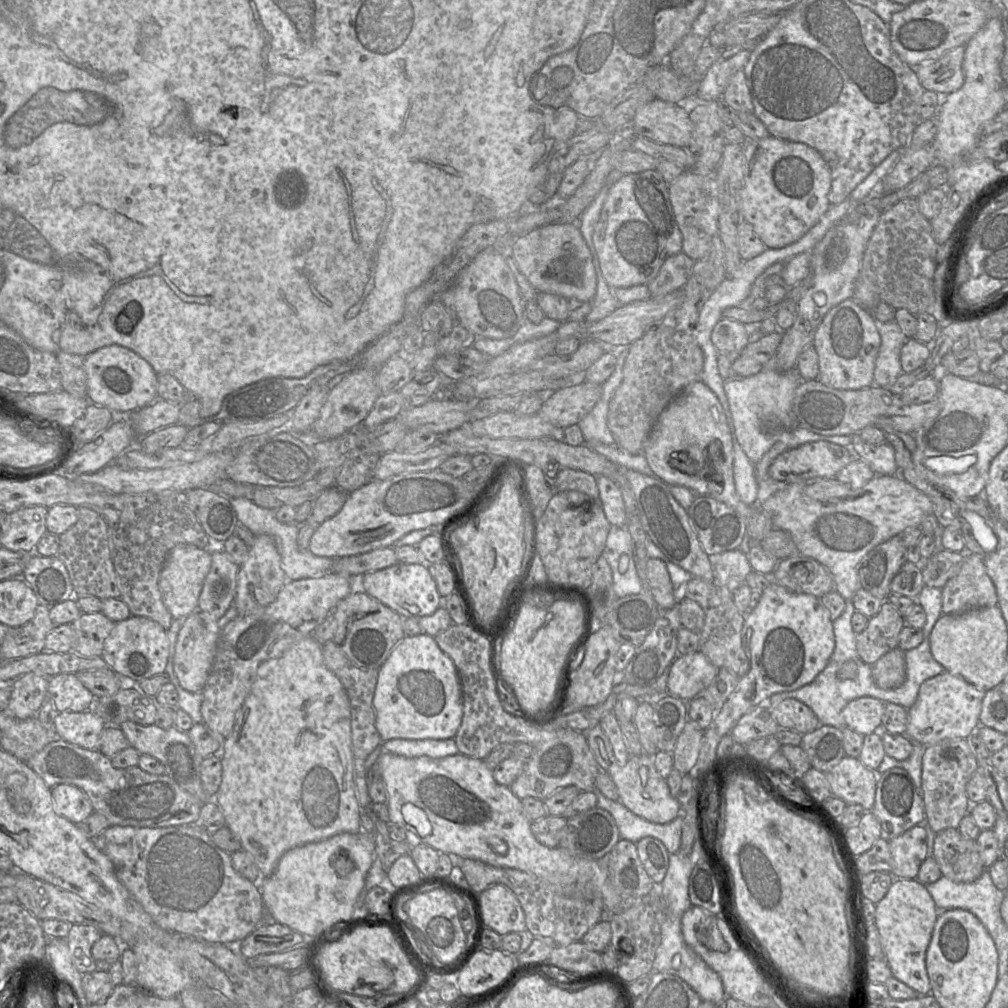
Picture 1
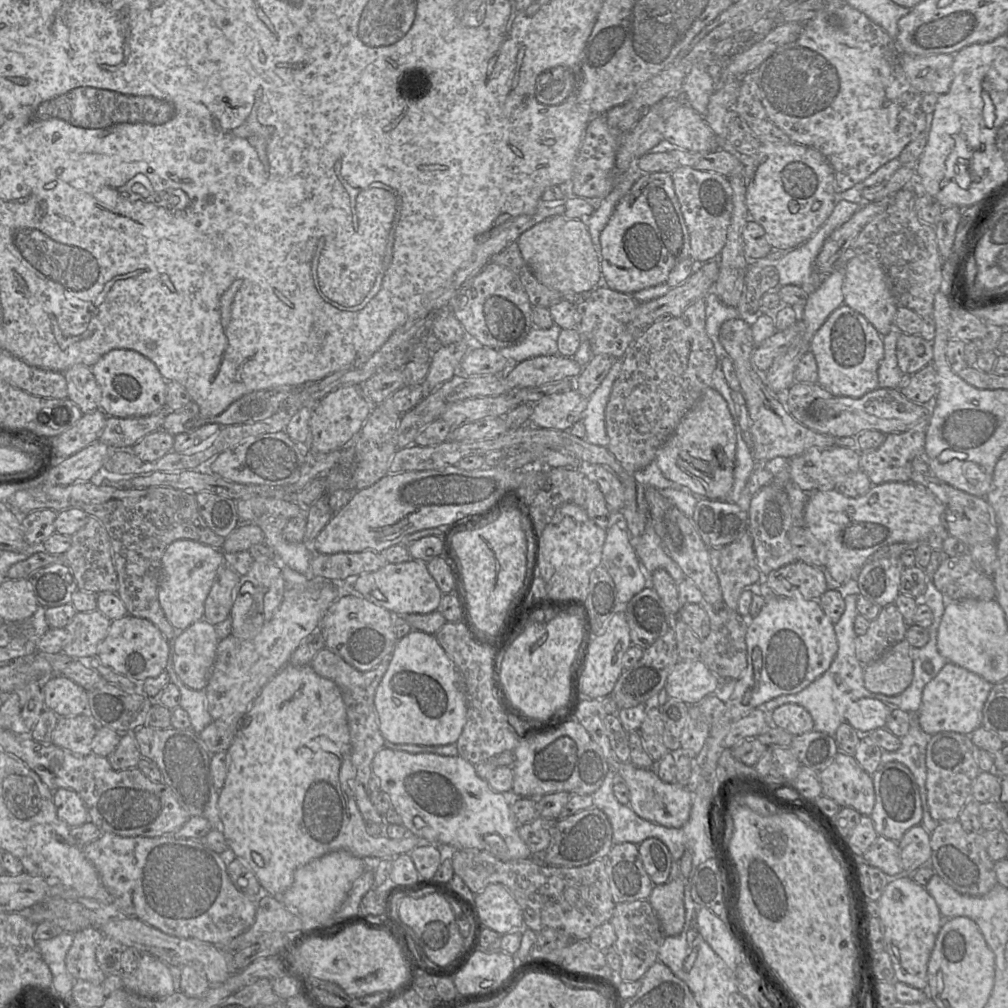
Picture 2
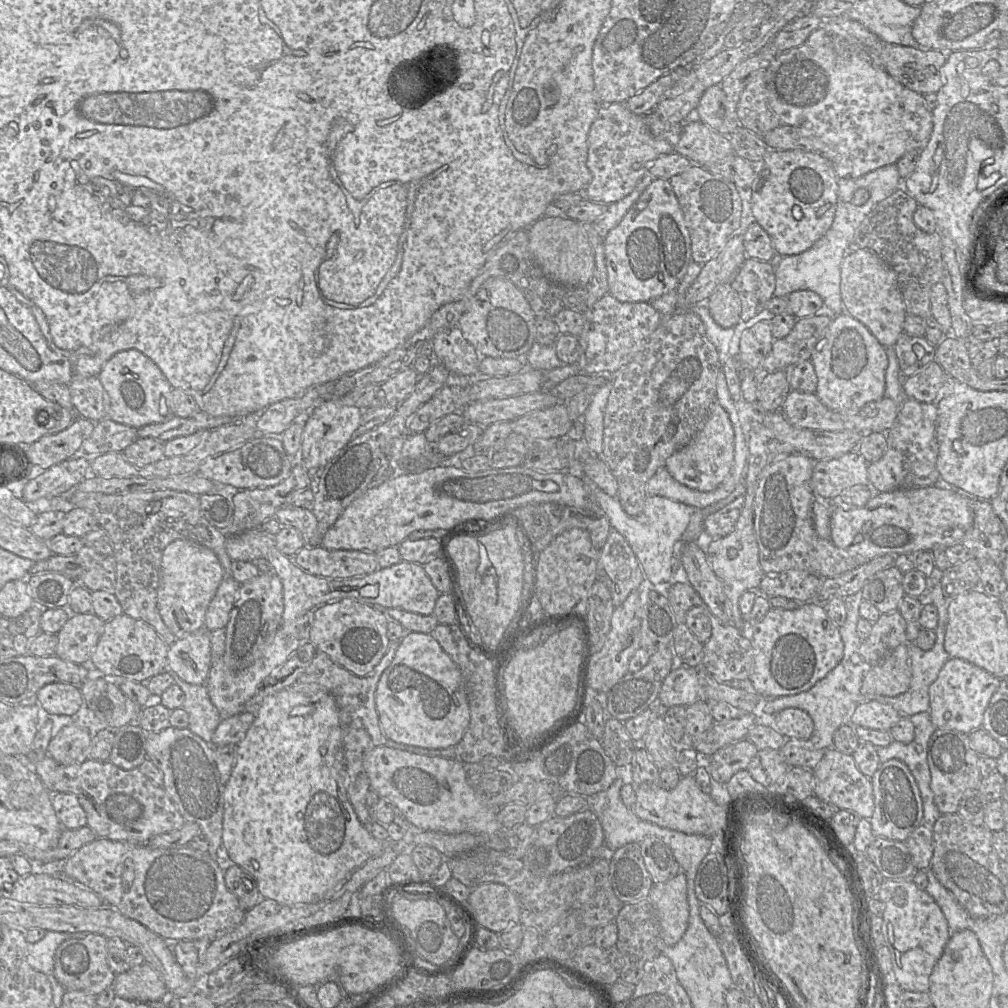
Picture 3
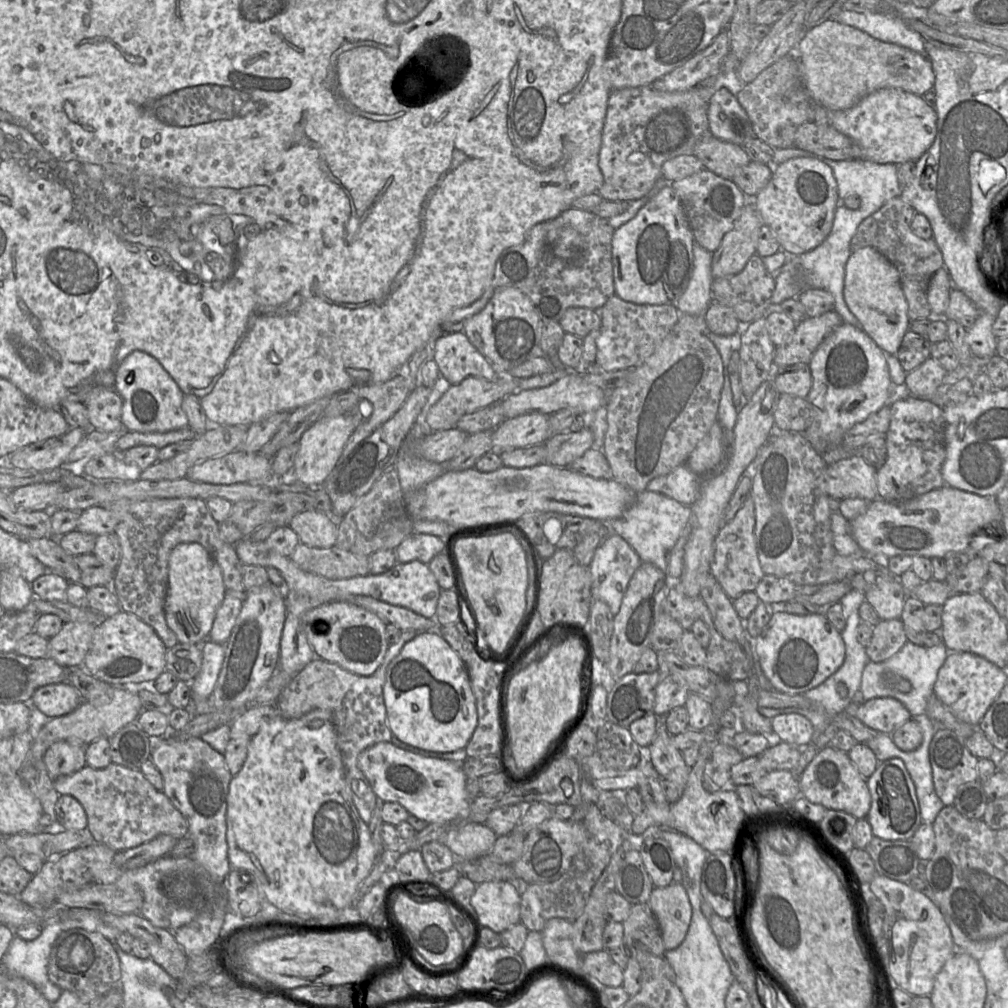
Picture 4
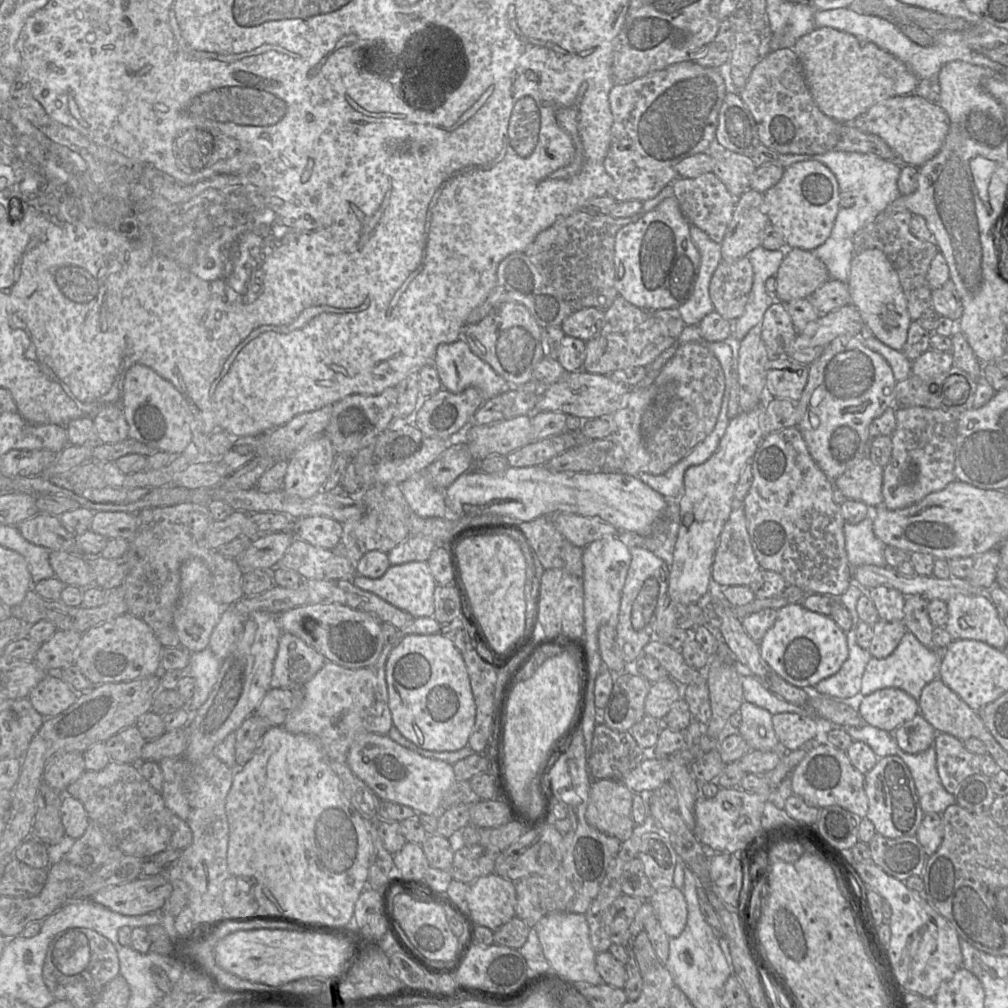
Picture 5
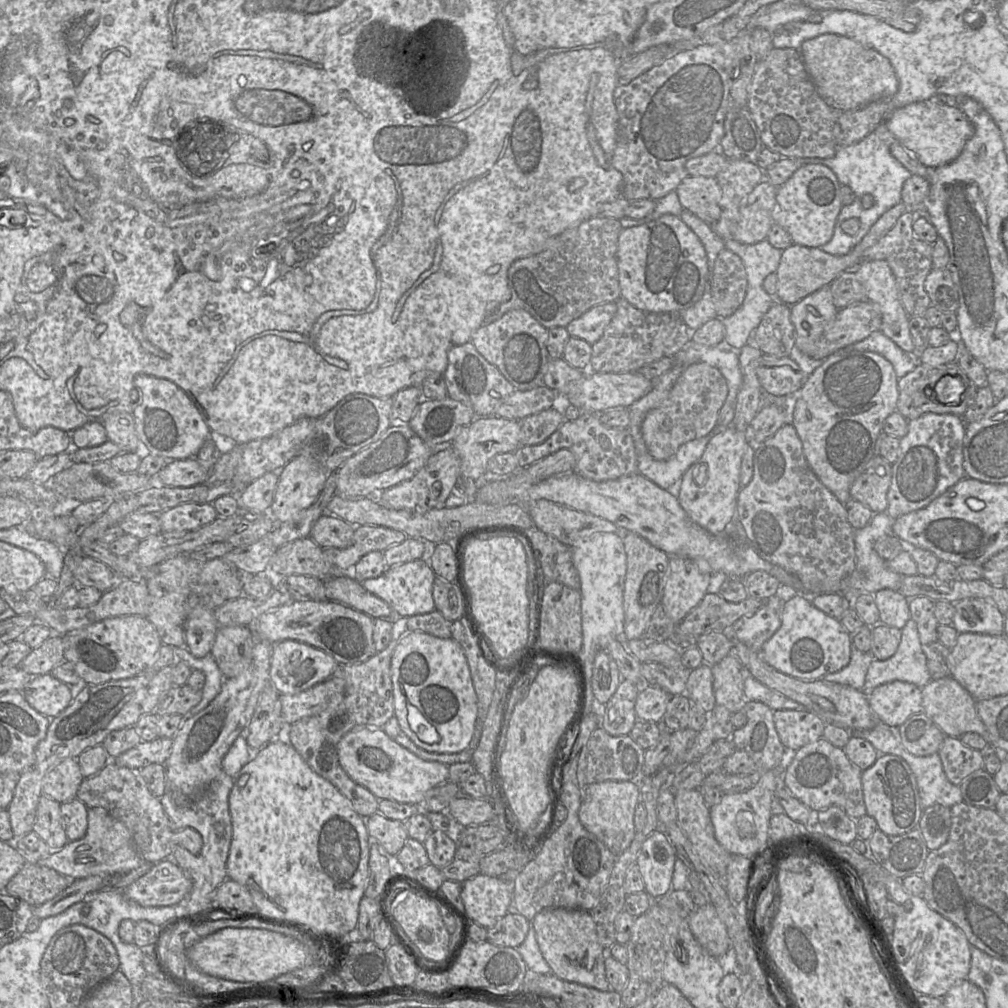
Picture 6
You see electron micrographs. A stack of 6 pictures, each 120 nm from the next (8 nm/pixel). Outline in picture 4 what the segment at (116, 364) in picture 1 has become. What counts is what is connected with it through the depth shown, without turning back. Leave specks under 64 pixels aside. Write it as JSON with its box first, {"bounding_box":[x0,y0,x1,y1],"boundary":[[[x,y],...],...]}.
{"bounding_box":[113,350,188,432],"boundary":[[[135,350],[123,359],[116,369],[113,389],[122,399],[121,422],[127,431],[167,432],[188,426],[182,409],[184,394],[161,364],[144,351]]]}

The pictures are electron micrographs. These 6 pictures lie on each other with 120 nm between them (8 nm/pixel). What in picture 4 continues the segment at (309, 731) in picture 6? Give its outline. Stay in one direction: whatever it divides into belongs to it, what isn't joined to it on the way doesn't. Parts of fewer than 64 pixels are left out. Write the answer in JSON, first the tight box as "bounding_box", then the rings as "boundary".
{"bounding_box":[275,630,421,824],"boundary":[[[401,630],[398,640],[388,646],[379,667],[368,676],[351,673],[335,663],[316,656],[292,677],[275,702],[279,714],[286,719],[300,718],[315,709],[331,712],[346,785],[360,818],[366,824],[371,820],[377,796],[358,767],[358,755],[379,742],[390,742],[397,747],[396,743],[392,741],[392,732],[387,724],[386,707],[383,699],[386,669],[390,661],[398,655],[403,645],[419,632],[421,631]]]}

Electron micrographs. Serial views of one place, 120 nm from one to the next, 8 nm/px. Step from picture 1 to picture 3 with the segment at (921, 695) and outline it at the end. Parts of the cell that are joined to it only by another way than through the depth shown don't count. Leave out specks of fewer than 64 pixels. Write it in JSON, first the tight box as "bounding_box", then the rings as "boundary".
{"bounding_box":[929,657,1001,734],"boundary":[[[950,657],[929,687],[930,717],[936,728],[970,734],[981,728],[985,710],[1001,679],[960,658]]]}

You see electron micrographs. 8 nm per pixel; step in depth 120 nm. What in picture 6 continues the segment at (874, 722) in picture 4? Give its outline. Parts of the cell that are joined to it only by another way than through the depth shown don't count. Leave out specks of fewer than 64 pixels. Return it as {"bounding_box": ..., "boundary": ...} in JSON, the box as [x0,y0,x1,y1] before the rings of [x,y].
{"bounding_box":[868,680,923,727],"boundary":[[[895,680],[874,688],[868,695],[868,703],[880,723],[890,727],[901,726],[910,716],[923,711],[922,688],[909,682]]]}

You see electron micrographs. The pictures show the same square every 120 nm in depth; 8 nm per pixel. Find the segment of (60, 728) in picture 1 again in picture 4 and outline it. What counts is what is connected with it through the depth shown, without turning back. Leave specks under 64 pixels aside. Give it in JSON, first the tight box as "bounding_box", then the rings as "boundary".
{"bounding_box":[43,740,86,779],"boundary":[[[68,740],[52,744],[43,757],[51,779],[81,770],[86,765],[86,746],[80,741]]]}

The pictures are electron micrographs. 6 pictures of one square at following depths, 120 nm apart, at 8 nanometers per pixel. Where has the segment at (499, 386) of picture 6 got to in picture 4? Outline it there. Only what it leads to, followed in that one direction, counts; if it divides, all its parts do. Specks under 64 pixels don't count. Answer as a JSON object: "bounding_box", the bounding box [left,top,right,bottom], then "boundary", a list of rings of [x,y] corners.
{"bounding_box":[432,332,498,385],"boundary":[[[463,332],[443,334],[432,344],[432,359],[441,378],[450,385],[461,383],[467,377],[494,381],[498,372],[469,342]]]}

